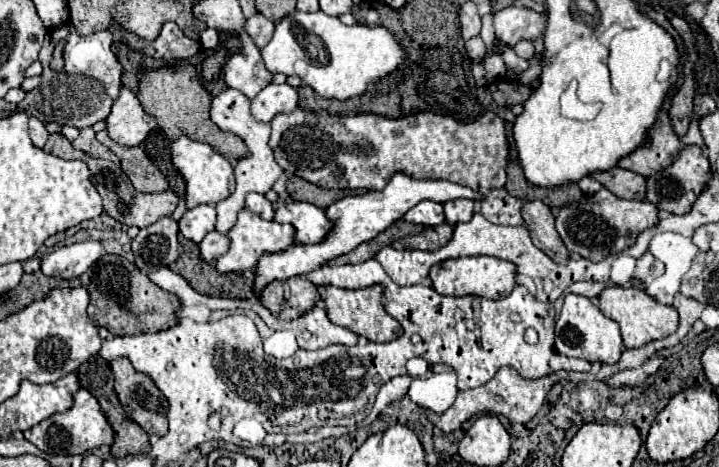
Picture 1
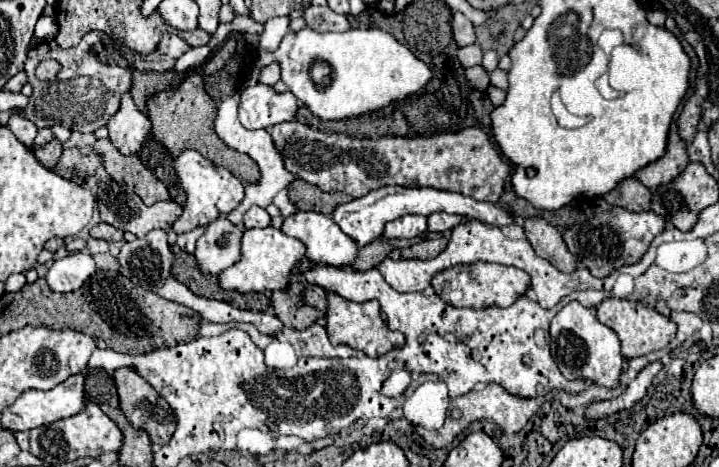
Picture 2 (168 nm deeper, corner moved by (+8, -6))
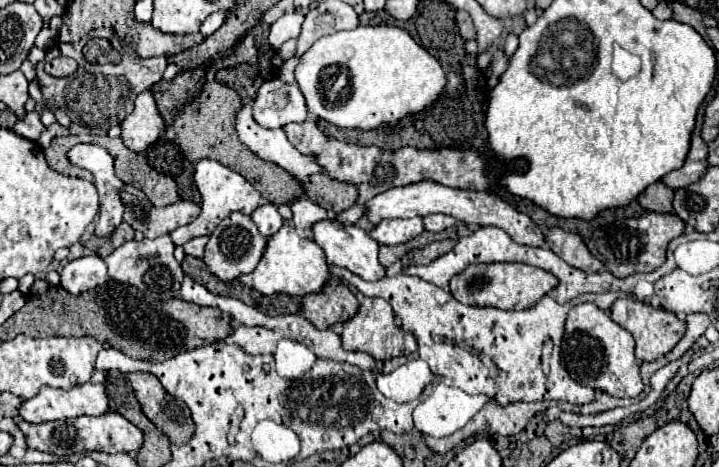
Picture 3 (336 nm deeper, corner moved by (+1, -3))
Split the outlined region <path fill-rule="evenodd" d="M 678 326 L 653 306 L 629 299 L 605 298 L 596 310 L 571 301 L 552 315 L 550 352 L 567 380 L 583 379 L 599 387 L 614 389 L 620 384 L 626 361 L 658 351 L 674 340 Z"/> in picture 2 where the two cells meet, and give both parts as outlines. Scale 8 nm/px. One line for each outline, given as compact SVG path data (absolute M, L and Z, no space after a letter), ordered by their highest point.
M605 298L597 306L595 313L599 322L609 326L619 336L621 355L626 361L666 348L669 342L674 340L678 330L676 322L673 322L668 316L661 315L653 306L642 305L636 301L629 301L629 299Z
M571 301L552 315L550 322L550 352L567 380L583 379L599 387L614 389L620 384L626 359L621 355L621 342L609 326L597 320L595 310Z

